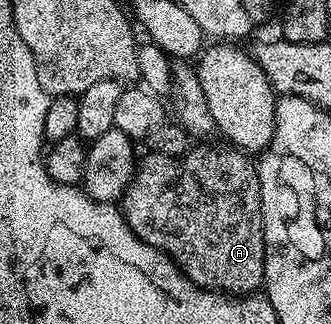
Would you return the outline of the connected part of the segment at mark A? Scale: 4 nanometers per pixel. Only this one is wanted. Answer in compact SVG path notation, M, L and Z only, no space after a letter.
M212 144L189 149L183 158L145 153L145 158L139 159L129 186L124 189L122 213L128 227L146 244L168 255L195 286L233 296L255 294L264 285L260 172L257 163L245 151L231 144L208 145Z

